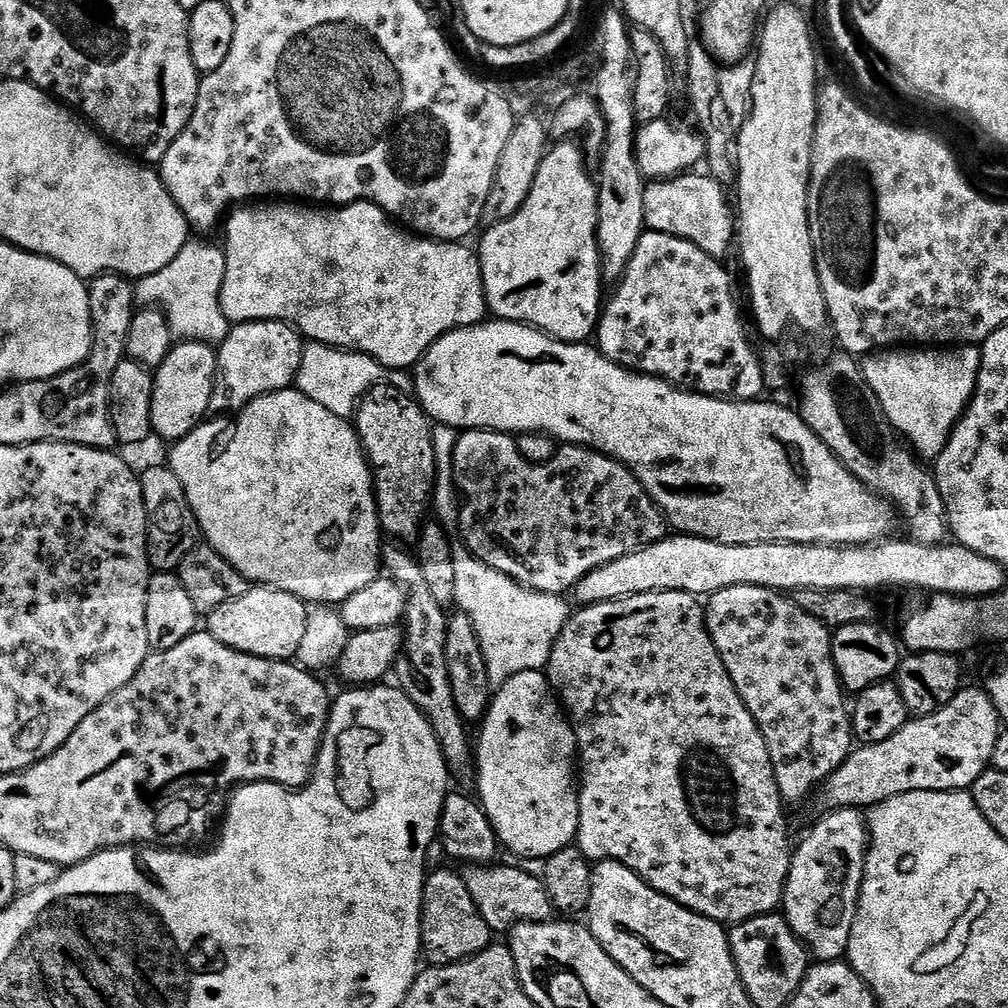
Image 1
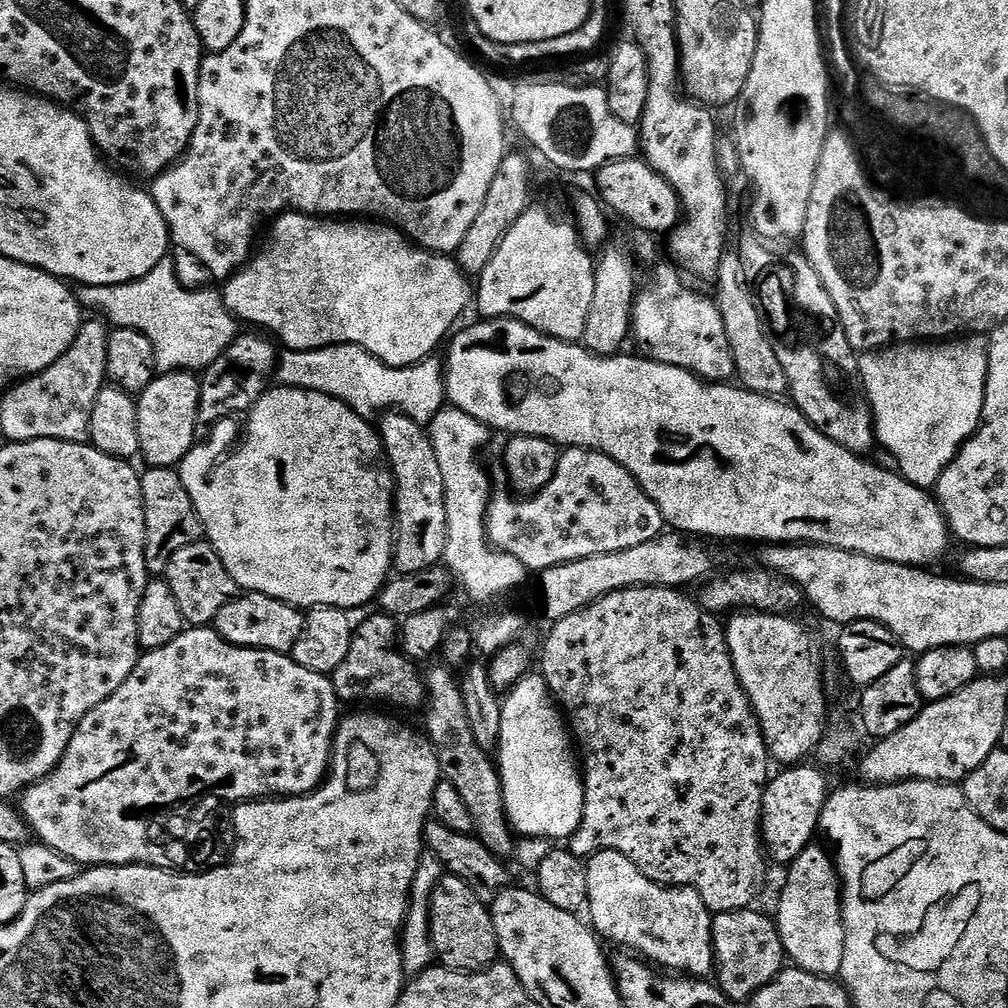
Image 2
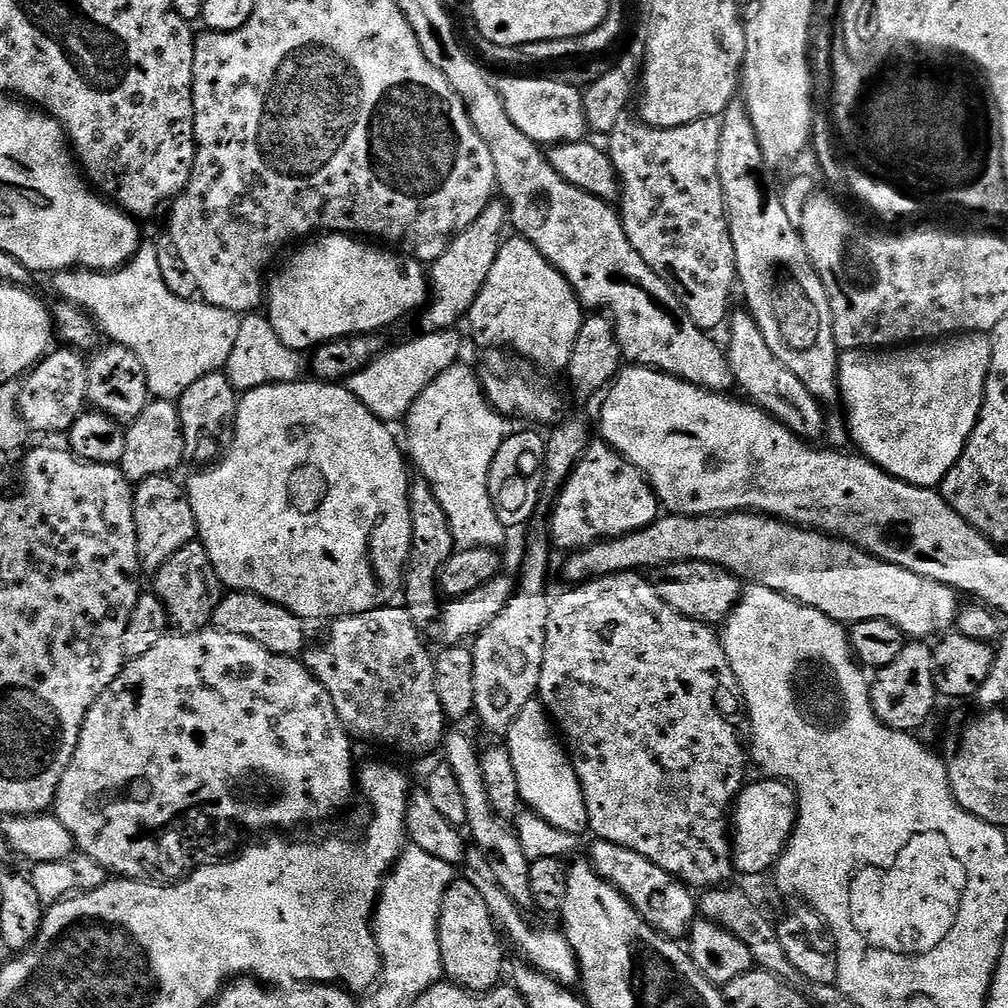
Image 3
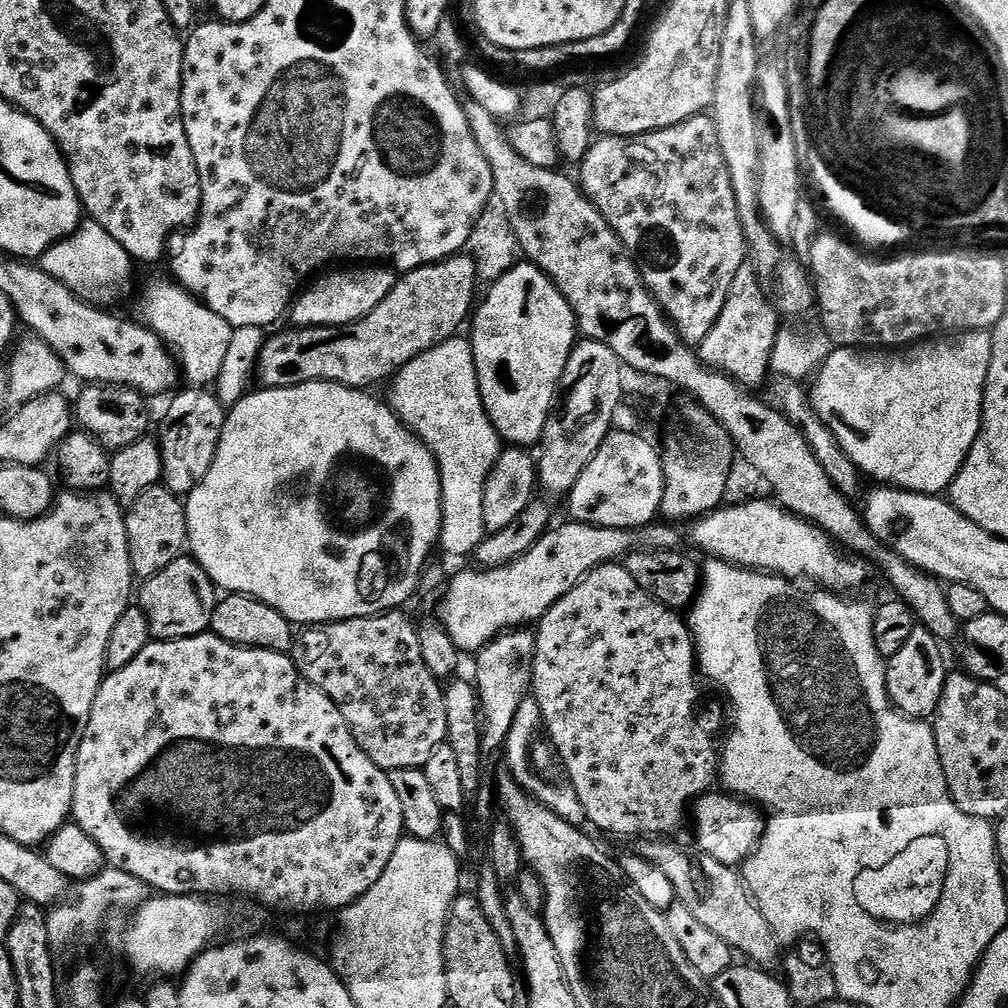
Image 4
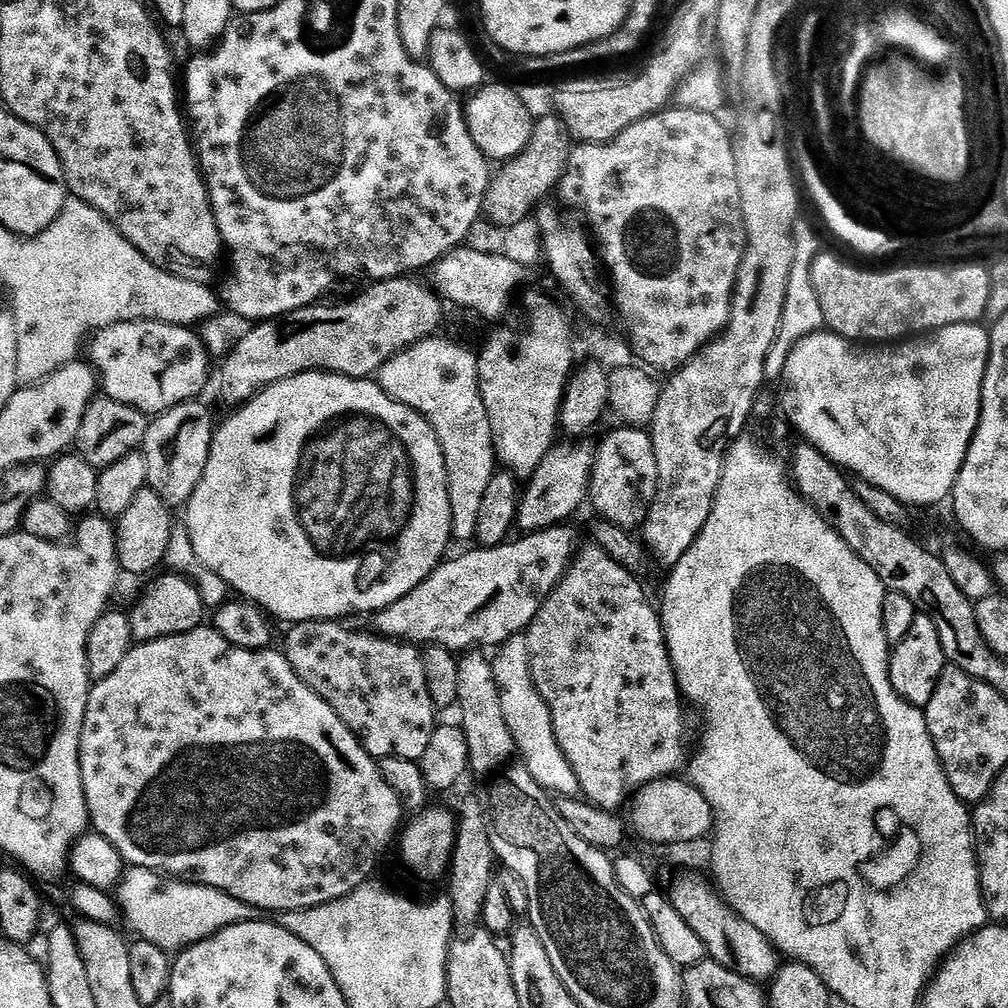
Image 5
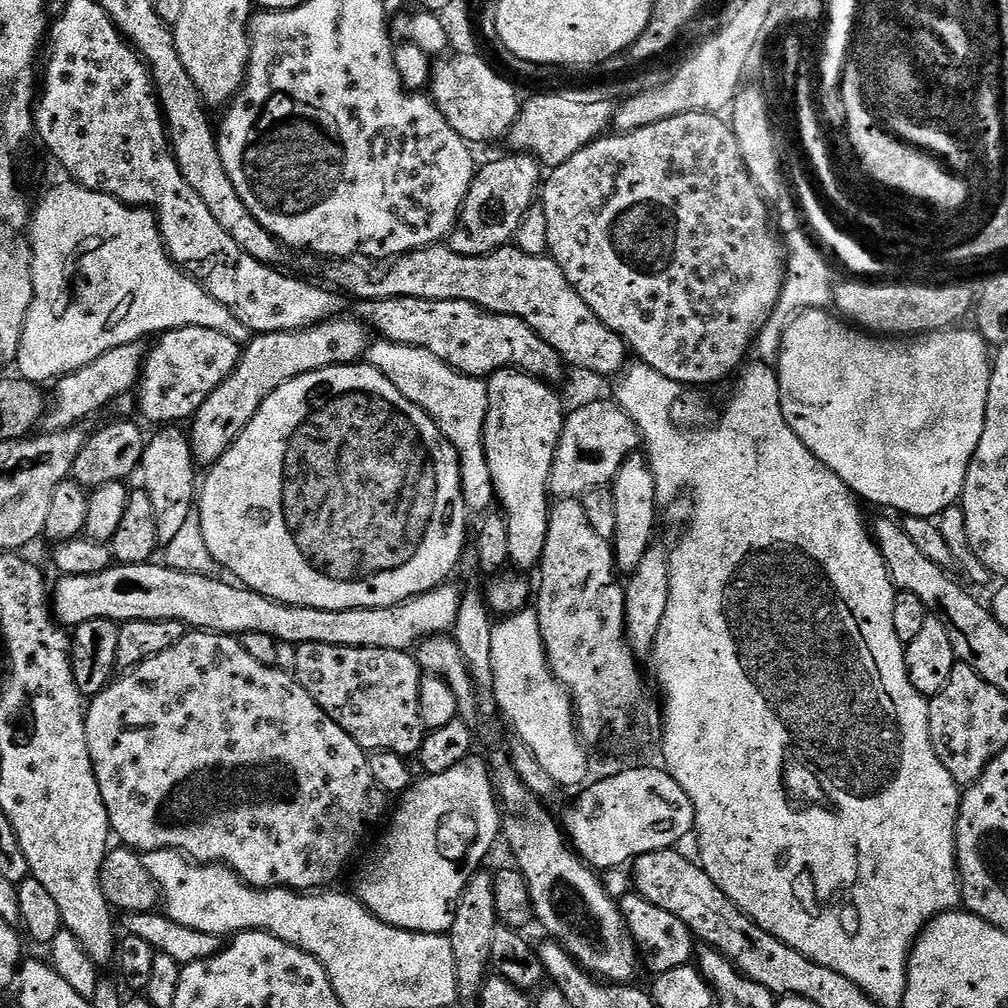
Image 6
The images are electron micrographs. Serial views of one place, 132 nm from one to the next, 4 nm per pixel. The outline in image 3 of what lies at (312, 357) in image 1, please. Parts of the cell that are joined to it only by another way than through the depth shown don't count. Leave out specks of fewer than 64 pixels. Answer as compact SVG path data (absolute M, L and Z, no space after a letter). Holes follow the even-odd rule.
M248 314L241 319L238 338L234 341L234 350L230 350L226 365L226 375L229 382L236 387L237 393L243 394L267 384L294 384L305 372L305 357L286 346L282 338L274 334L274 326L267 315ZM456 330L424 332L417 340L408 340L405 344L390 349L389 352L388 349L381 351L380 355L370 361L361 372L356 372L353 376L348 377L346 386L358 398L358 402L362 402L362 406L369 408L379 420L403 421L418 396L422 394L422 390L426 390L426 386L430 382L434 382L434 378L438 378L438 374L442 374L442 370L450 370L450 366L461 359L458 333L459 331Z

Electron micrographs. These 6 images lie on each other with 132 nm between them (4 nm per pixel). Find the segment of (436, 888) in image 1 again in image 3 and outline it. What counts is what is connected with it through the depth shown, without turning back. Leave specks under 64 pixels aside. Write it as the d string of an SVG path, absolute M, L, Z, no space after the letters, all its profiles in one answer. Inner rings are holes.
M453 879L452 884L446 890L444 901L440 907L438 938L440 939L440 953L444 967L443 975L451 983L465 988L467 992L488 992L501 983L500 975L504 972L505 941L502 939L502 933L496 921L492 919L486 901L482 899L482 894L478 894L477 888L470 886L470 882L466 879Z

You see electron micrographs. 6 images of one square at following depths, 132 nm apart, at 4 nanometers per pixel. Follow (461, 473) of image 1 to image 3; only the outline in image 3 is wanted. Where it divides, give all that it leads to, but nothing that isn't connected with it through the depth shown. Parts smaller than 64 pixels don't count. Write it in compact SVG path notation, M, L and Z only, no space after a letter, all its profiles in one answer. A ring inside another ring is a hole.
M593 442L554 501L550 535L557 549L579 550L599 540L614 540L617 536L642 530L653 524L661 512L661 502L647 478L609 444Z

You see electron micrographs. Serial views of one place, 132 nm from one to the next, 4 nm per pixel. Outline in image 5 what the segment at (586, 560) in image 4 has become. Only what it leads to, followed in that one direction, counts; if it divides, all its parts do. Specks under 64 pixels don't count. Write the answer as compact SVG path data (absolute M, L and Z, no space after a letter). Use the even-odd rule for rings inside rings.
M568 526L544 528L541 532L530 532L519 538L521 540L513 539L496 548L473 547L473 552L464 552L457 560L445 559L431 576L424 579L417 588L410 590L410 594L375 613L375 631L390 640L417 646L447 648L449 652L457 654L479 648L495 649L506 643L511 636L521 635L532 625L532 620L544 605L544 599L556 589L557 582L563 578L564 571L577 551L578 543L576 544L576 536Z

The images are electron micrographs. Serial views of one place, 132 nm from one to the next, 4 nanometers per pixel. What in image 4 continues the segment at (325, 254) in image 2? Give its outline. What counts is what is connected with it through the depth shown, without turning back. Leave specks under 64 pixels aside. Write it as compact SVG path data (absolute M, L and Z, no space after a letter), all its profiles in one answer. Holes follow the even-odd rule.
M348 266L345 268L348 268L345 272L332 270L321 275L297 295L290 309L290 320L295 327L334 326L337 328L343 324L358 322L366 318L370 310L374 310L374 306L378 306L378 302L382 302L386 294L390 294L390 290L394 290L398 279L397 273L388 266Z

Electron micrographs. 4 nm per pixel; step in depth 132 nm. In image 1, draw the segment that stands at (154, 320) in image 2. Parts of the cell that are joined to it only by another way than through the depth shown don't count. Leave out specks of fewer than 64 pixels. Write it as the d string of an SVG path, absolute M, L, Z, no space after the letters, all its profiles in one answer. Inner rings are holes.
M189 243L178 258L161 272L139 277L134 296L144 306L159 306L168 318L168 328L177 341L199 340L215 345L228 337L230 325L222 310L220 295L225 281L226 262L223 249L208 244Z

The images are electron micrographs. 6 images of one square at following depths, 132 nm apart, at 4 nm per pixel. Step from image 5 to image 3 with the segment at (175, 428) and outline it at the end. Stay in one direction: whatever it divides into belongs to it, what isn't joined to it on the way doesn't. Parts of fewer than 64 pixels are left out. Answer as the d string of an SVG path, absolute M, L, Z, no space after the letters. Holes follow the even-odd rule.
M223 371L211 372L198 378L198 382L194 382L194 386L190 386L190 390L180 396L178 407L184 431L184 454L189 461L200 464L196 466L212 466L221 459L226 433L236 419L237 403L236 387L229 382Z

